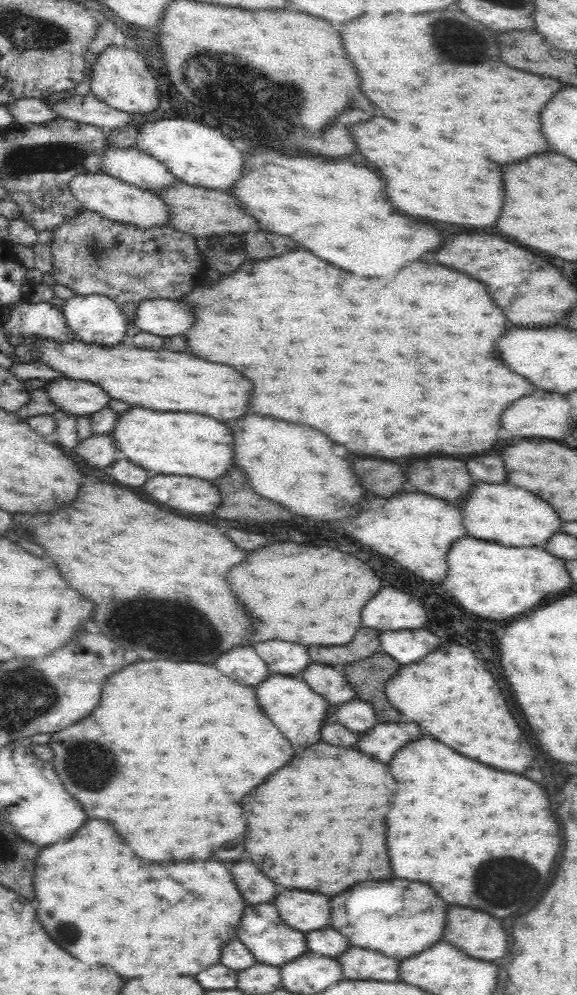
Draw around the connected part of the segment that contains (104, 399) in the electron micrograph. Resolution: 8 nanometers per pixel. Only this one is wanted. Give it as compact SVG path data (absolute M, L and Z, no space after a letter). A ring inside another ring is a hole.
M64 377L49 380L43 387L48 400L66 414L89 416L108 406L111 398L99 386Z

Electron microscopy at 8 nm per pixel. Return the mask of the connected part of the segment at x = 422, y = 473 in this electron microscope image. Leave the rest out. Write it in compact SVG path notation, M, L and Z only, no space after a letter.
M420 460L410 466L404 466L404 472L410 486L414 486L420 492L432 494L433 497L444 498L451 504L458 504L456 500L464 496L470 486L468 470L460 460Z

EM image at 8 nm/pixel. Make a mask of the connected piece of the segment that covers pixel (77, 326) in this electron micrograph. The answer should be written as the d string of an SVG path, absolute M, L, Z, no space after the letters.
M99 294L72 295L64 300L61 315L66 328L76 339L88 344L112 346L126 342L124 331L128 324L127 316L120 312L120 307L111 298Z

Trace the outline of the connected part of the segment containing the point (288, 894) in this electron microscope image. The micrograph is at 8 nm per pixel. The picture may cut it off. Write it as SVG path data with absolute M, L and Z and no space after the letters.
M286 890L274 898L276 912L286 926L307 933L328 924L328 896Z

